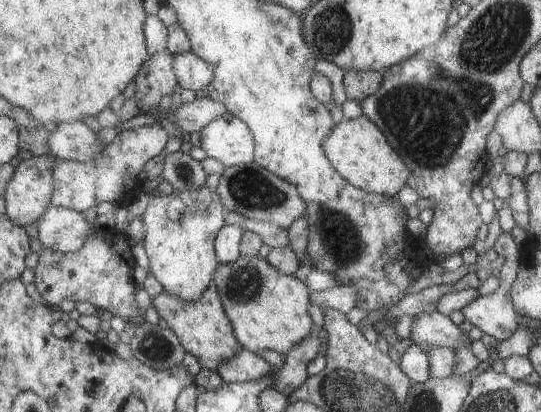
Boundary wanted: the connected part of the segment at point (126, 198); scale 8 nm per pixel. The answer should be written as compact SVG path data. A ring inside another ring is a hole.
M156 122L151 126L119 133L91 163L59 159L57 169L54 170L53 205L78 212L87 211L93 205L103 202L129 205L141 193L143 183L137 175L141 173L143 165L155 155L159 155L168 140L169 134L161 123Z

